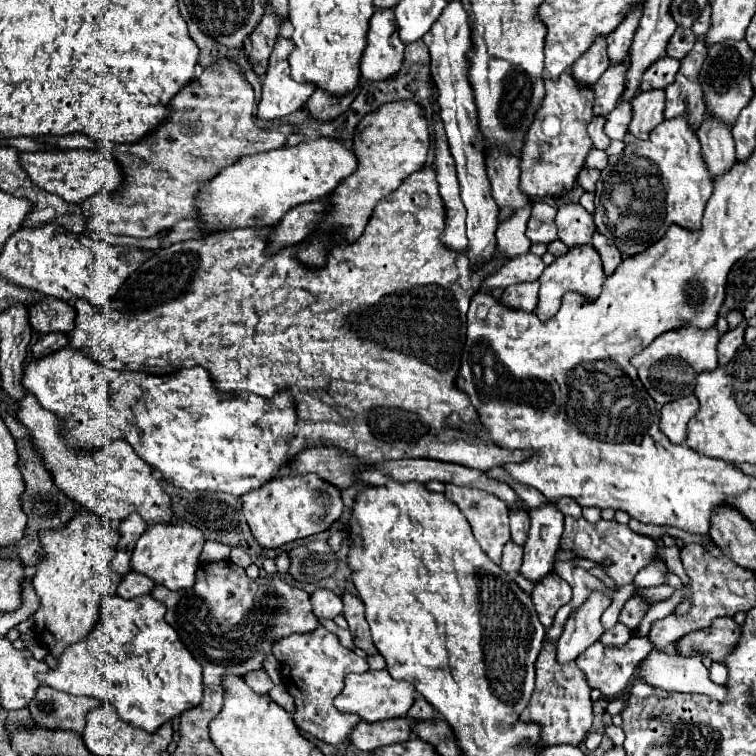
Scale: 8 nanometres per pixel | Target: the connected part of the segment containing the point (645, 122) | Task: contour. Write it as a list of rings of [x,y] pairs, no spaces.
[[[664,91],[638,93],[630,103],[634,117],[628,131],[638,139],[648,139],[650,131],[664,121]]]

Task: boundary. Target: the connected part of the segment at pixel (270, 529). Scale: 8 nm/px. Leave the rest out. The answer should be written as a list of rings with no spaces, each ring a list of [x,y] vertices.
[[[306,473],[306,477],[276,477],[274,481],[270,481],[270,485],[242,495],[242,511],[254,539],[262,547],[276,549],[296,539],[326,531],[336,519],[340,519],[344,503],[340,497],[340,487],[320,479],[316,473]]]

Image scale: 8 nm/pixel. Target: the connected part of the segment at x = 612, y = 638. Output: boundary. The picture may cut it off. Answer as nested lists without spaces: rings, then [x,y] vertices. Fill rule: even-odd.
[[[616,623],[614,629],[602,633],[600,643],[606,645],[606,647],[608,647],[608,645],[610,645],[610,647],[622,647],[622,645],[626,645],[628,639],[630,639],[630,629],[626,629],[626,625],[622,625],[622,623]]]

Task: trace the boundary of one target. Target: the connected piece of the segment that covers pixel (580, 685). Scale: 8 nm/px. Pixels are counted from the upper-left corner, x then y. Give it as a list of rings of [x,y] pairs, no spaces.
[[[544,645],[536,661],[536,687],[528,707],[522,711],[520,721],[536,723],[542,727],[540,745],[574,745],[578,747],[592,727],[592,701],[590,685],[578,673],[576,665],[558,665],[554,661],[554,645]]]

